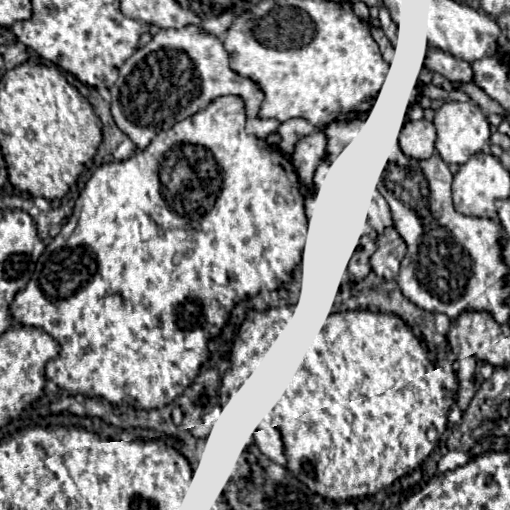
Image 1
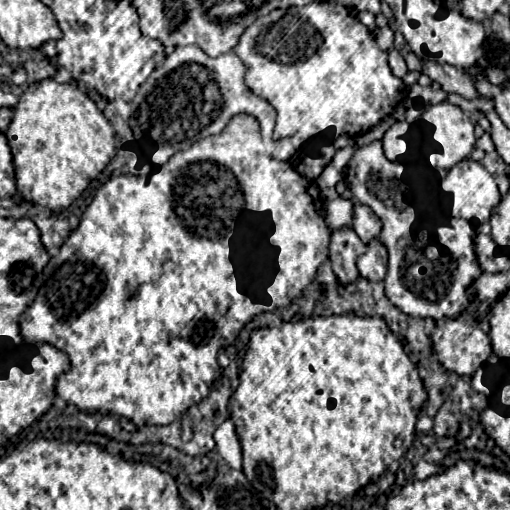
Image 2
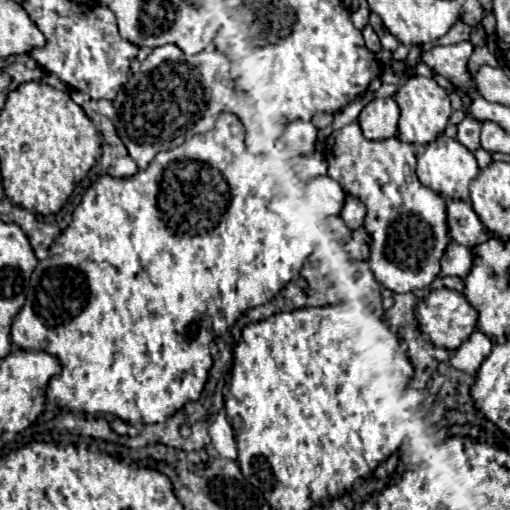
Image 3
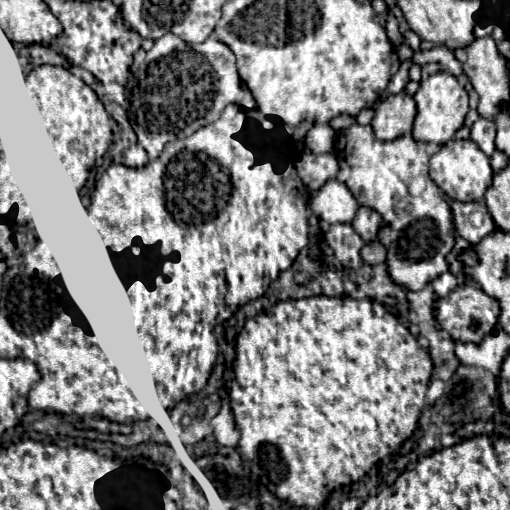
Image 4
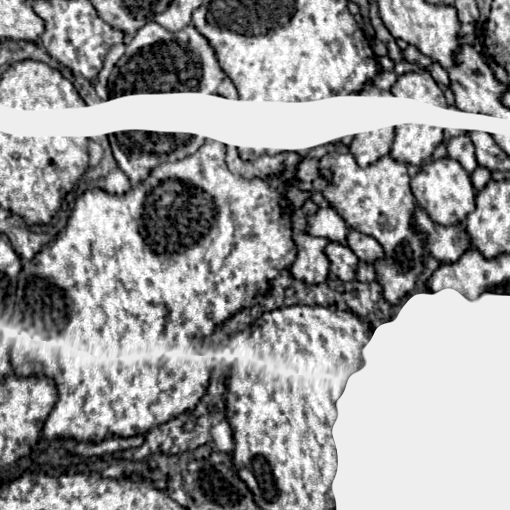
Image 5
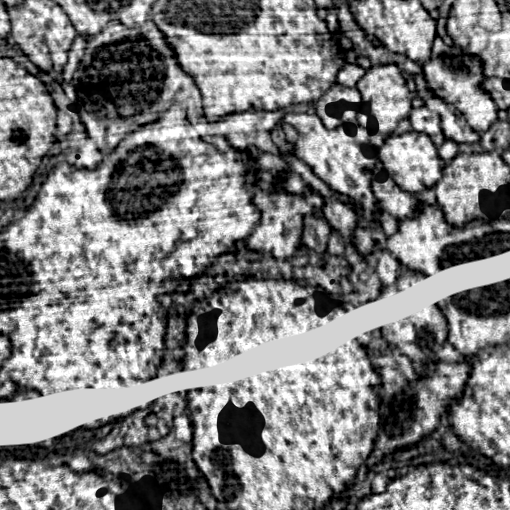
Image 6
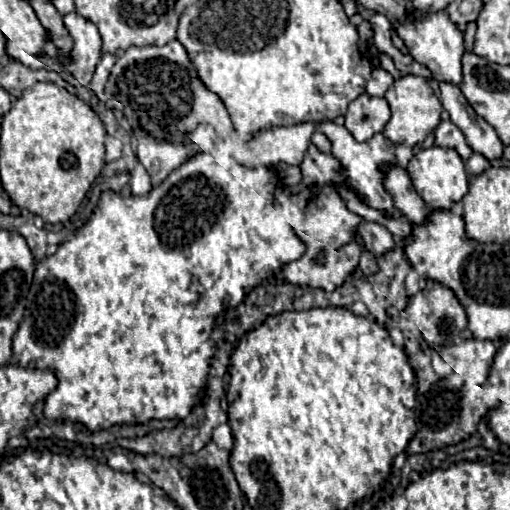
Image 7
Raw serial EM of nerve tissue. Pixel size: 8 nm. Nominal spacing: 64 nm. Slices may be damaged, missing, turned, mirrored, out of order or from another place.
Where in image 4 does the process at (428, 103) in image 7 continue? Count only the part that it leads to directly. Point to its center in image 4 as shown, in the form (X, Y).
(442, 106)

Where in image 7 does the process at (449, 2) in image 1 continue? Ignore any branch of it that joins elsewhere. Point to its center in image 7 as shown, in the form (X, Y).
(434, 42)

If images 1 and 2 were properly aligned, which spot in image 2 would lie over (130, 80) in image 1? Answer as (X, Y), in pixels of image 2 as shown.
(152, 97)

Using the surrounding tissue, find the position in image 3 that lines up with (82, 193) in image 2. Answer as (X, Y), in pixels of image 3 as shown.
(68, 194)

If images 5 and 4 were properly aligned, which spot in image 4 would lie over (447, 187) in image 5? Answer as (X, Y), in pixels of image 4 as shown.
(464, 170)

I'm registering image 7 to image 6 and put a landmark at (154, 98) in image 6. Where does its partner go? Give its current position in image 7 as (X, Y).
(185, 113)

